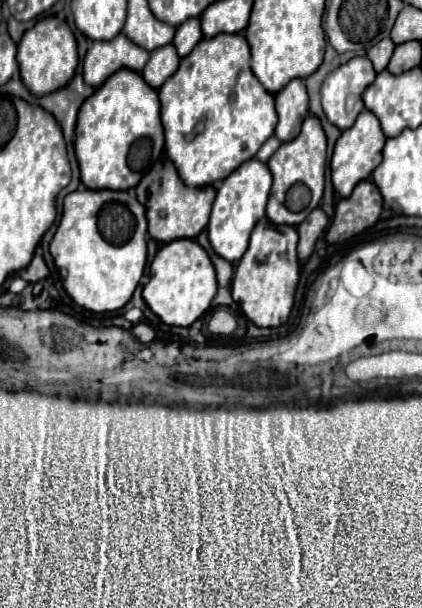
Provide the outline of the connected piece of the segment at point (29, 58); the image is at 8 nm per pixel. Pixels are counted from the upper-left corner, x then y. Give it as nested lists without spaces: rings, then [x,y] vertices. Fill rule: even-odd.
[[[56,16],[42,18],[36,22],[34,28],[24,32],[20,44],[18,44],[18,64],[20,64],[20,76],[24,86],[34,96],[46,96],[50,92],[56,92],[58,88],[64,88],[78,66],[78,54],[76,54],[76,40],[72,30],[64,20],[58,20]]]

